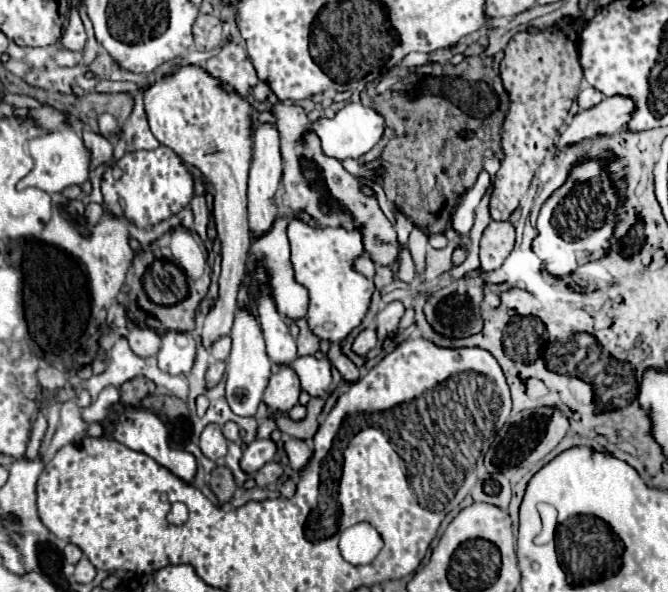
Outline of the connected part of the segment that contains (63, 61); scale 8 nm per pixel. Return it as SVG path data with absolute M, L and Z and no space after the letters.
M63 49L63 51L59 51L57 53L57 57L55 57L55 61L57 61L57 65L59 67L75 67L75 65L79 65L81 63L81 53L73 53L73 51L67 51L67 49Z

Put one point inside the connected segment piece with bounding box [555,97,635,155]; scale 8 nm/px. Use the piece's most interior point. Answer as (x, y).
(611, 115)

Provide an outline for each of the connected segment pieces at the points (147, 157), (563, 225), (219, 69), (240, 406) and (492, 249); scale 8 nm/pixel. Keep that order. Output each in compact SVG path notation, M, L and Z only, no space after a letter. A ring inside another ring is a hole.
M159 145L153 151L125 153L105 171L101 191L105 197L105 205L111 213L123 213L137 227L149 227L157 225L159 221L171 217L173 213L189 205L189 201L195 195L195 177L175 151L167 149L165 145ZM117 167L121 171L119 179Z
M603 161L579 163L571 171L567 183L547 199L539 213L539 235L533 239L533 249L553 275L567 275L577 265L599 259L609 247L607 241L613 231L613 211L621 203L621 197L611 189L611 181L607 181L607 173L603 173L599 165L603 165Z
M229 39L221 47L221 51L203 65L203 69L211 77L219 79L223 91L235 91L243 99L247 99L253 87L259 83L251 59L247 57L241 43L235 39Z
M239 307L235 311L235 321L231 329L233 349L227 359L227 401L233 413L241 417L253 417L257 411L257 405L263 397L263 389L267 387L267 381L271 377L271 361L267 361L265 343L261 335L261 325L257 323L255 315L247 307Z
M491 221L481 237L481 271L499 269L515 245L515 229L509 221Z

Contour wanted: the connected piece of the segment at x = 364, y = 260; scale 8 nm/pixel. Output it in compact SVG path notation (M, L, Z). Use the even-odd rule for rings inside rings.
M363 255L363 257L359 257L359 261L355 261L355 269L359 269L359 273L363 273L365 277L373 279L373 277L375 277L375 269L377 269L377 265L375 265L375 261L373 261L371 257Z

